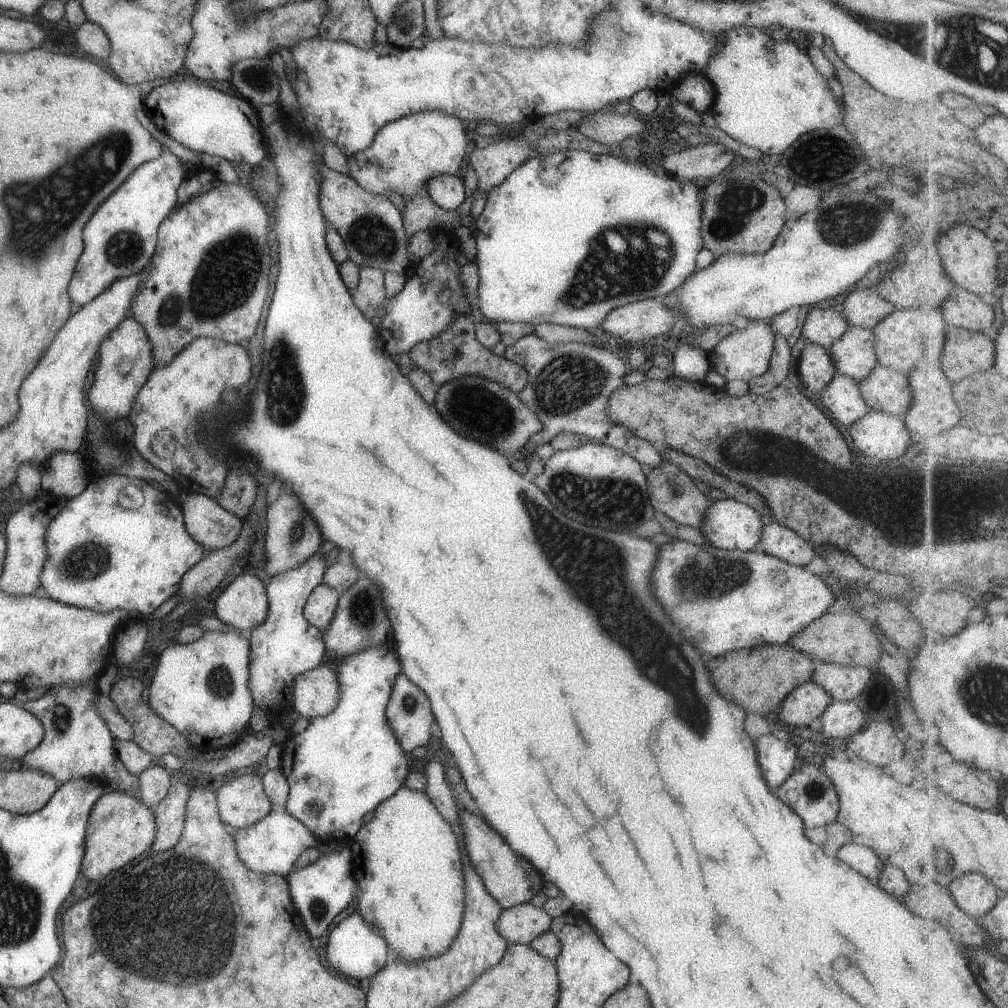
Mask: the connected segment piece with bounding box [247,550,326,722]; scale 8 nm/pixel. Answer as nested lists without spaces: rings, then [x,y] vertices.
[[[318,550],[297,568],[280,572],[265,579],[267,595],[267,616],[261,624],[248,632],[249,662],[248,689],[252,701],[271,722],[275,721],[277,710],[288,708],[287,692],[292,680],[298,674],[314,669],[321,664],[325,645],[322,632],[309,624],[302,615],[302,608],[315,586],[322,582],[325,560]]]

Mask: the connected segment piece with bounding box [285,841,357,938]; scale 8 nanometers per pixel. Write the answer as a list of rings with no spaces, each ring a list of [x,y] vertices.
[[[347,842],[334,851],[325,851],[319,854],[317,860],[301,869],[294,868],[285,877],[288,882],[288,891],[291,900],[305,922],[305,928],[311,938],[321,936],[329,923],[343,910],[353,896],[357,894],[356,880],[352,875],[352,852]]]

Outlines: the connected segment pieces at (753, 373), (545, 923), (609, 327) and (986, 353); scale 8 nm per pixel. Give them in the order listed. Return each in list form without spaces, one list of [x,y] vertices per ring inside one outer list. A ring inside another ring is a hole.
[[[748,320],[746,328],[739,329],[723,337],[709,352],[709,366],[726,382],[743,380],[748,383],[752,378],[763,374],[768,367],[775,335],[769,325]]]
[[[519,903],[500,912],[495,930],[507,944],[528,945],[536,936],[547,931],[551,917],[541,908],[531,903]]]
[[[653,297],[612,308],[598,326],[612,337],[634,343],[667,334],[676,319],[661,298]]]
[[[963,328],[947,330],[947,344],[943,350],[941,368],[947,378],[957,384],[967,376],[991,370],[995,366],[995,344],[981,332]]]

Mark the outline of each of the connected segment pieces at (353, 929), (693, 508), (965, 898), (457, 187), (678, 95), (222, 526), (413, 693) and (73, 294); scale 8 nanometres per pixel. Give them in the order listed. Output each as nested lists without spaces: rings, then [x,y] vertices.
[[[356,909],[351,916],[343,919],[337,926],[331,929],[331,934],[327,936],[327,948],[325,948],[325,958],[335,968],[346,977],[361,980],[367,976],[373,976],[376,972],[387,964],[387,945],[378,933],[362,919],[362,915]]]
[[[663,460],[656,467],[647,469],[646,487],[651,506],[662,519],[666,519],[667,523],[671,526],[688,524],[698,528],[710,500],[695,487],[693,479],[687,476],[678,466]]]
[[[967,873],[955,879],[947,888],[955,902],[973,917],[983,918],[987,913],[993,912],[1000,900],[997,886],[979,873]]]
[[[437,175],[429,179],[425,190],[437,206],[446,211],[453,211],[463,202],[465,190],[458,177],[451,175]]]
[[[687,73],[685,78],[680,78],[677,86],[673,86],[669,91],[671,100],[690,106],[697,112],[705,112],[707,108],[711,108],[715,92],[711,82],[703,76],[703,74]]]
[[[177,493],[187,534],[211,552],[226,547],[238,538],[243,520],[227,512],[219,503],[199,493]]]
[[[401,673],[392,686],[384,715],[404,753],[427,744],[433,720],[427,696]]]
[[[162,146],[156,159],[135,167],[93,212],[82,228],[83,248],[67,287],[71,302],[81,306],[103,292],[113,281],[145,268],[156,247],[157,227],[176,206],[176,190],[187,171],[181,160]]]

